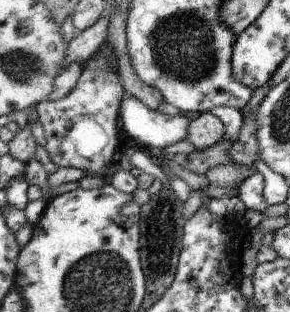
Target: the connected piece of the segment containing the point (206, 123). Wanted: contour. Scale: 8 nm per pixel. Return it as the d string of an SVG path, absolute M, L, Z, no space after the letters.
M203 112L197 119L190 121L184 141L201 150L221 142L225 133L226 128L221 119L210 112Z

